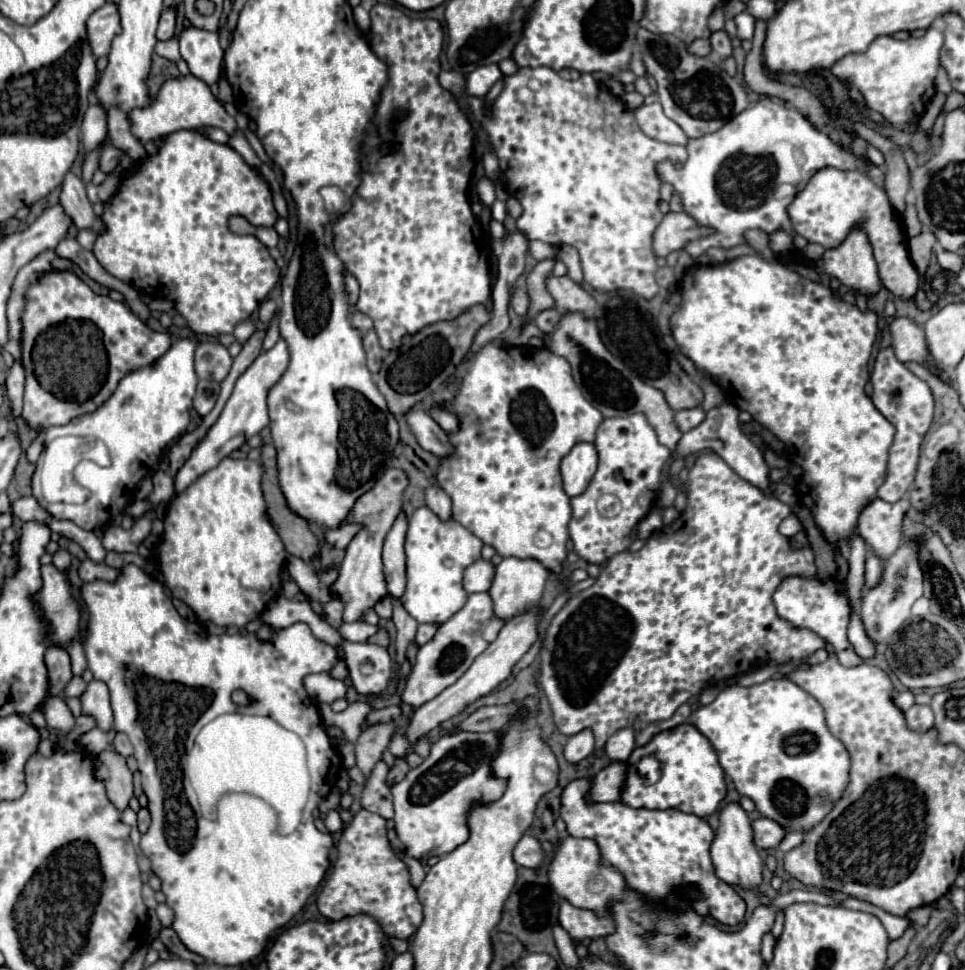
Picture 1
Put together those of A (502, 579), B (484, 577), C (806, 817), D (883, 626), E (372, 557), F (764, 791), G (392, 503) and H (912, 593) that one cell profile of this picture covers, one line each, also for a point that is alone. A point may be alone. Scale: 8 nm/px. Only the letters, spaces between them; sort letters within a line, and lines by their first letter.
A
B
C F
D H
E G

